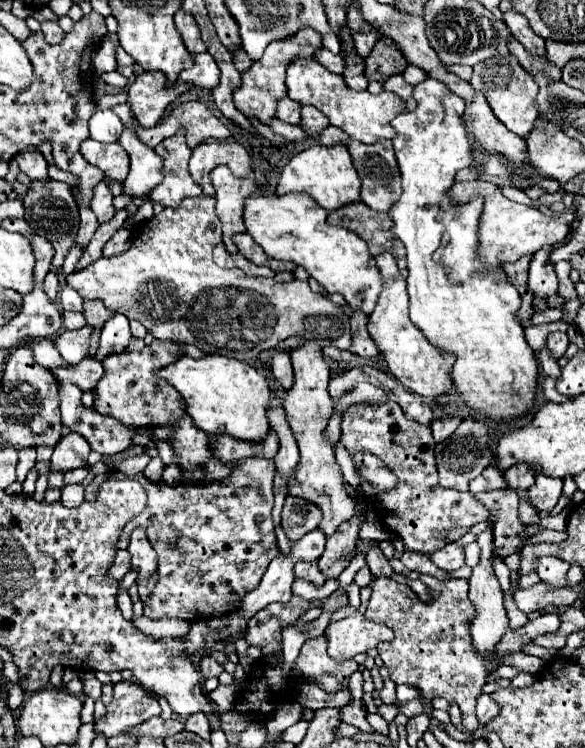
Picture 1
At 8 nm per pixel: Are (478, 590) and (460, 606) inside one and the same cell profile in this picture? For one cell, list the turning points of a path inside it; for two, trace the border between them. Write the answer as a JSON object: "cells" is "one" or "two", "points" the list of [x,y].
{"cells":"two","points":[[468,580],[468,595],[476,609],[476,617],[471,624],[471,636],[473,637],[475,649],[479,651],[480,655],[484,656]]}

